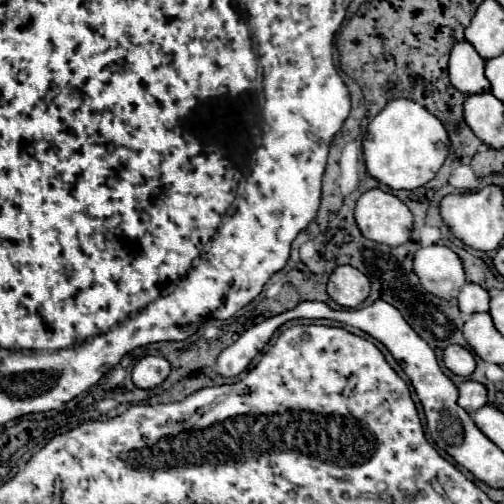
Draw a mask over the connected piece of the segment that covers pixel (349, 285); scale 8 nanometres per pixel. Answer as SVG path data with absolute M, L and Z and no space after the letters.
M342 265L342 267L336 267L336 271L330 275L326 293L340 307L354 309L368 297L370 281L358 269L350 267L350 265Z

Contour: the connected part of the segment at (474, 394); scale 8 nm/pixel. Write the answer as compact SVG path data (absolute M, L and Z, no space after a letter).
M464 381L458 387L458 405L468 413L476 413L486 405L486 387L476 381Z

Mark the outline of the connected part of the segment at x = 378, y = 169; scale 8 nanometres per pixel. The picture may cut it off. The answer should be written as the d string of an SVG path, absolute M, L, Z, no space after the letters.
M394 99L368 123L362 147L366 173L398 191L426 185L442 167L450 151L450 139L444 125L422 105L410 99Z

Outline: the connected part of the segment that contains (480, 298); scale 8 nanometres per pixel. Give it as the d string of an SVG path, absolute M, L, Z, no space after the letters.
M466 283L458 295L458 309L462 311L462 315L488 311L488 303L490 303L488 291L474 283Z

